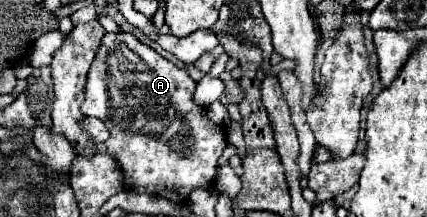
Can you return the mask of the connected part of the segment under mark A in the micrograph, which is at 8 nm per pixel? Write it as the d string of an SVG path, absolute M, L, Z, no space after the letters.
M118 32L118 34L106 34L102 38L102 44L98 48L98 54L92 62L92 68L90 68L90 74L88 74L88 82L86 82L86 100L82 102L80 110L82 114L88 114L88 116L96 116L104 122L104 126L108 128L110 132L110 138L104 142L106 144L106 154L110 154L120 170L122 170L122 176L124 176L124 186L134 192L134 194L182 194L182 200L192 194L192 190L196 188L204 188L204 190L210 190L214 186L214 178L216 178L216 172L218 172L218 158L222 156L224 148L228 146L226 142L226 134L224 134L224 128L214 124L208 116L206 116L206 108L198 106L192 96L194 96L194 88L196 88L196 82L190 78L190 74L178 66L174 66L170 60L162 58L158 52L154 52L150 46L142 44L134 34L126 34L126 32Z

